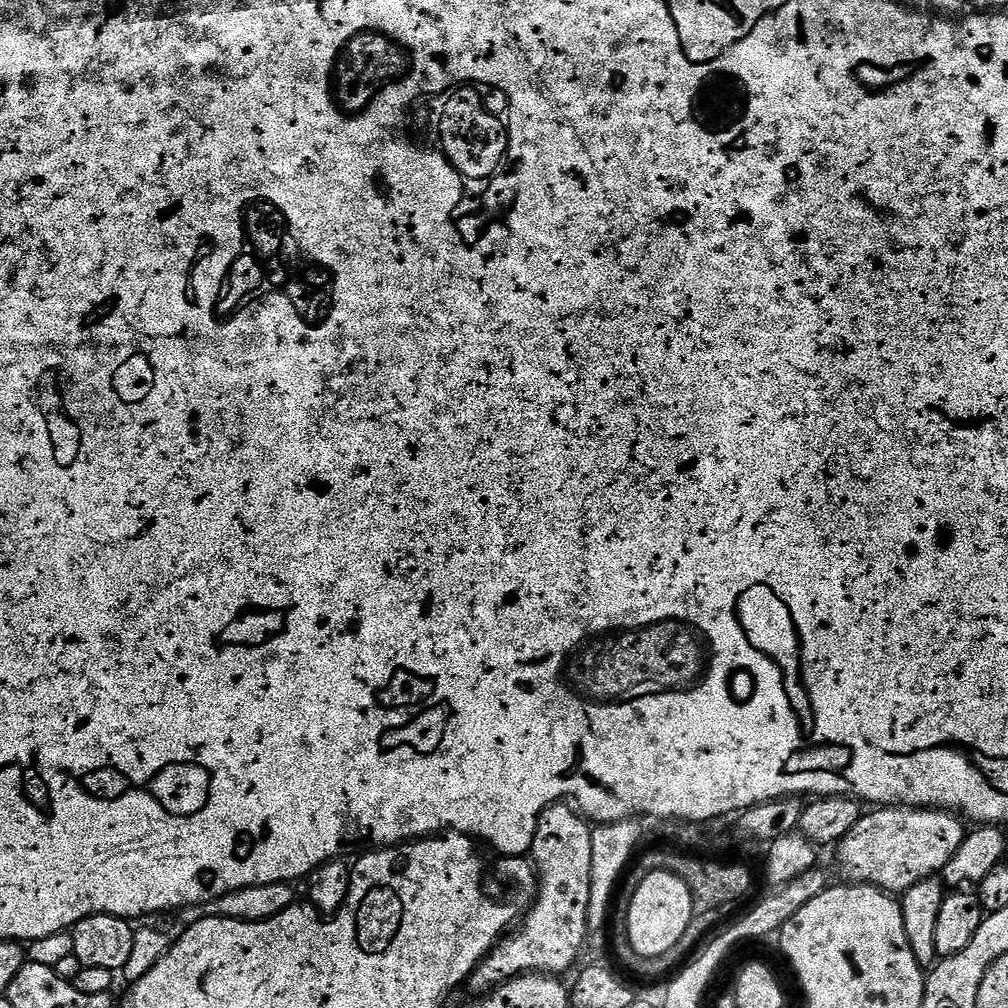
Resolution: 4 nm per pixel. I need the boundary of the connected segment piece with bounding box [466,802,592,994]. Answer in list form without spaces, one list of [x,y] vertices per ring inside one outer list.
[[[571,803],[552,804],[538,818],[530,859],[538,873],[536,901],[528,917],[525,920],[523,917],[518,927],[509,931],[468,977],[466,984],[476,991],[473,993],[487,994],[515,976],[564,974],[560,972],[566,971],[579,958],[584,939],[590,935],[592,828],[589,821]]]

